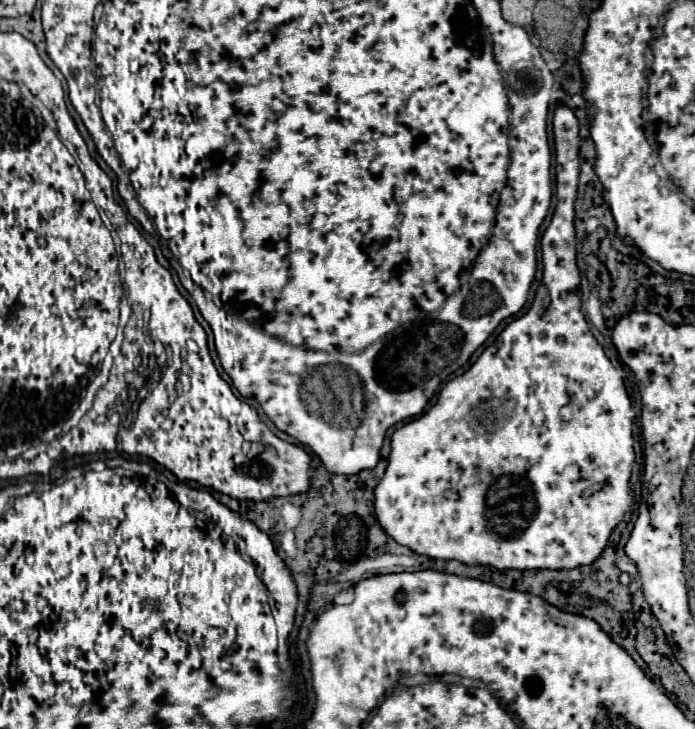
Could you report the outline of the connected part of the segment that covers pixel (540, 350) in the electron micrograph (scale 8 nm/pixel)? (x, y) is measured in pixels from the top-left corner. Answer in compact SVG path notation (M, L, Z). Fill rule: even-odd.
M561 105L561 107L555 109L555 115L553 115L553 133L555 133L555 179L557 179L555 197L557 197L557 207L555 207L555 213L553 213L553 219L551 219L549 227L545 229L545 233L543 233L543 237L541 237L543 283L539 285L539 289L537 289L537 293L535 293L535 301L533 301L531 309L529 309L523 317L511 321L511 323L497 335L495 343L489 345L489 347L481 353L481 357L479 357L463 375L451 379L451 381L439 391L437 403L435 403L425 415L421 415L419 419L415 419L415 421L411 421L411 423L407 423L407 425L403 425L403 427L399 427L399 429L393 433L391 455L389 455L389 459L387 459L387 461L389 461L389 463L387 463L387 471L385 471L383 479L379 481L379 485L375 487L375 515L377 515L377 521L381 523L381 527L385 529L385 533L387 533L389 537L393 537L399 545L405 545L405 547L409 547L411 551L415 551L415 553L419 553L419 555L427 555L427 557L433 557L433 559L455 559L455 561L461 561L461 563L467 563L467 565L489 565L489 567L497 567L497 569L573 569L573 567L579 567L579 565L589 565L589 563L593 563L593 561L601 555L601 551L605 549L605 545L607 545L607 541L609 541L611 531L615 529L615 525L617 525L617 523L627 515L627 511L629 511L629 477L631 477L631 467L633 467L633 461L635 461L635 451L633 451L633 419L635 419L635 413L633 413L633 409L631 409L631 401L629 401L629 395L627 395L627 389L625 389L623 375L613 367L613 363L609 361L609 357L603 353L603 347L601 347L601 345L597 343L597 339L591 335L589 325L587 325L587 321L585 321L585 317L583 317L583 313L581 312L582 300L579 299L581 273L576 262L577 243L575 227L573 227L573 217L575 217L573 205L575 205L577 198L579 183L579 123L577 117L573 115L573 111L571 111L569 107L563 107L563 105ZM575 403L579 405L577 413L573 413L573 417L571 417L569 421L561 419L561 415L559 415L559 413L561 413L561 407L573 407Z

